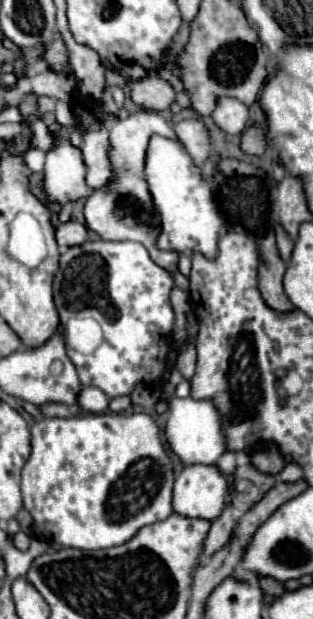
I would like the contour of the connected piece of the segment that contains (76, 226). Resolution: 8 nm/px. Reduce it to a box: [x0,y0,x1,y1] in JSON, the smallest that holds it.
[57,220,89,248]

